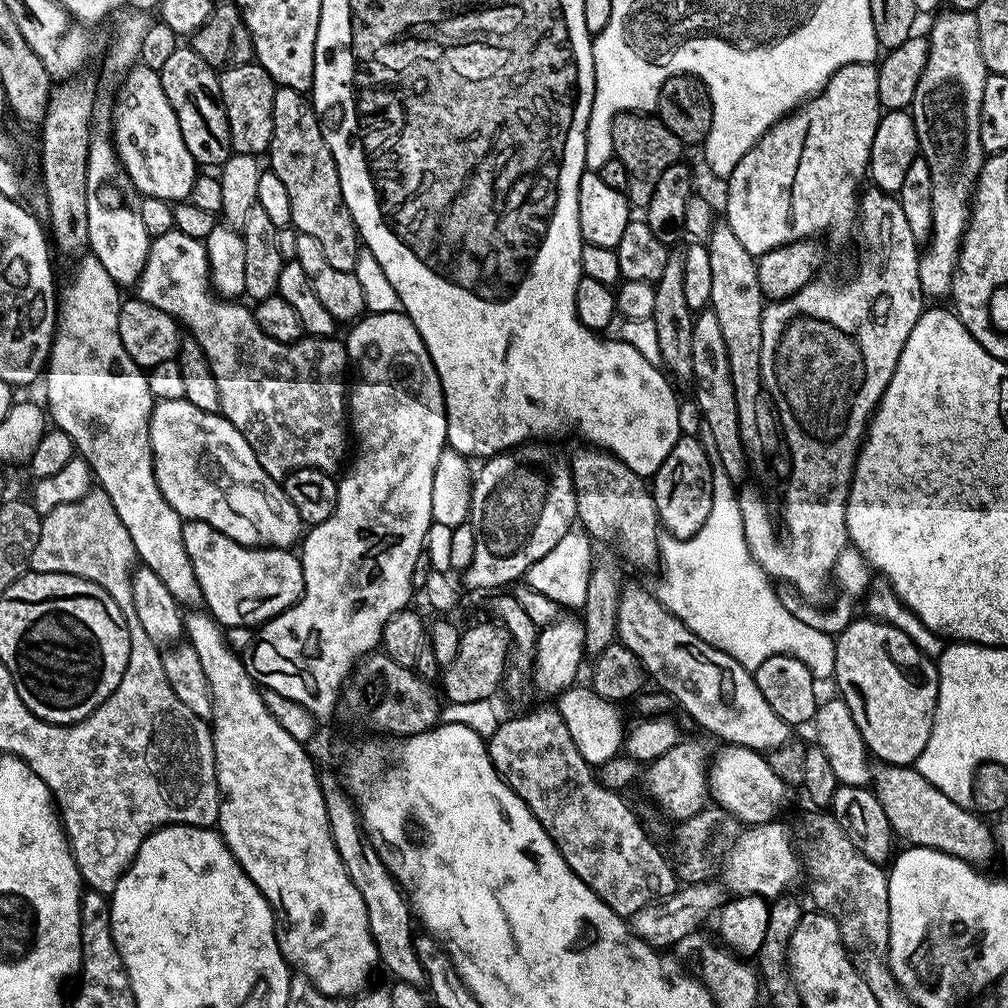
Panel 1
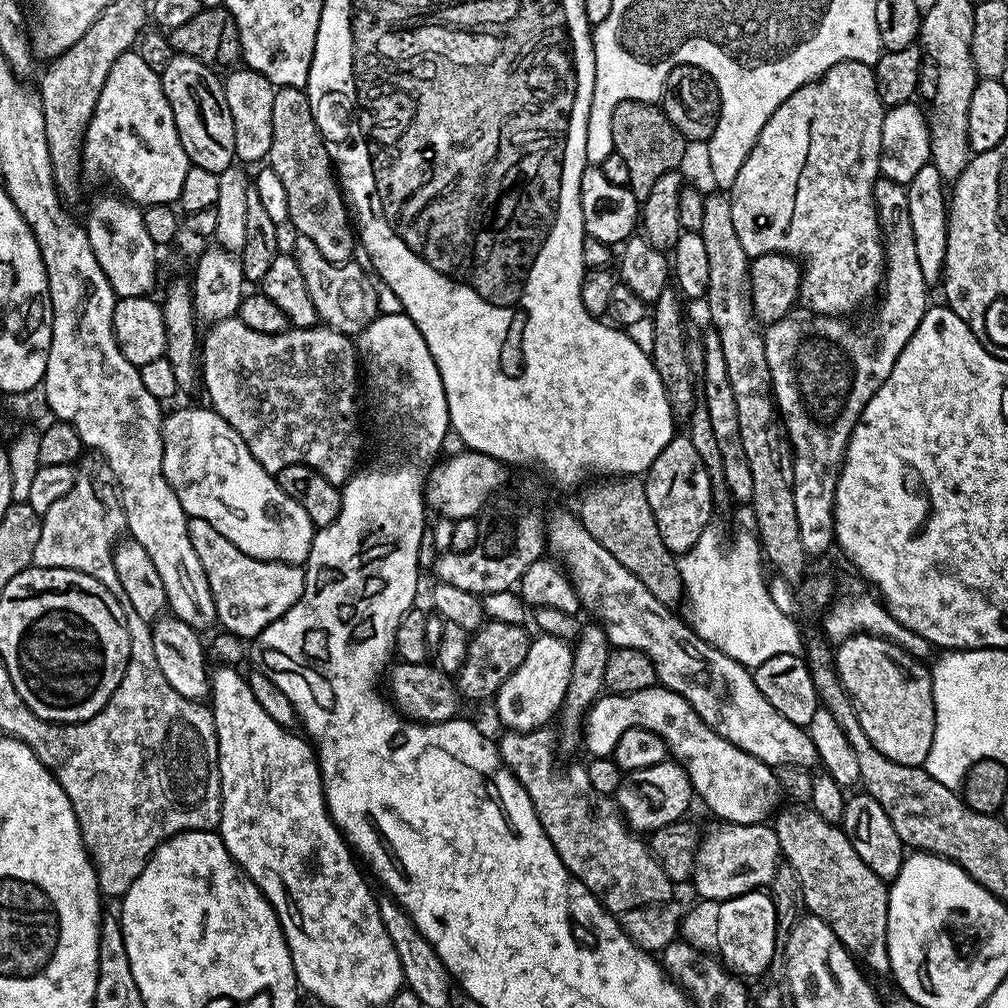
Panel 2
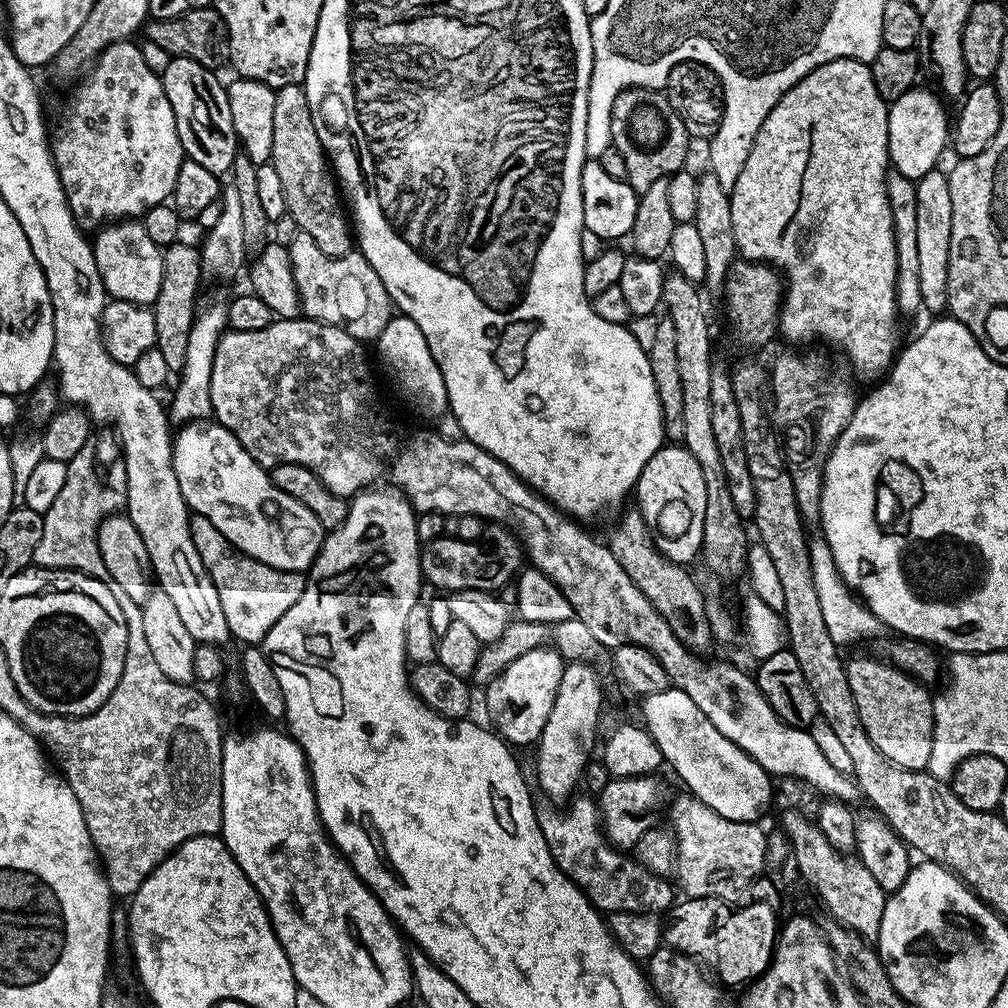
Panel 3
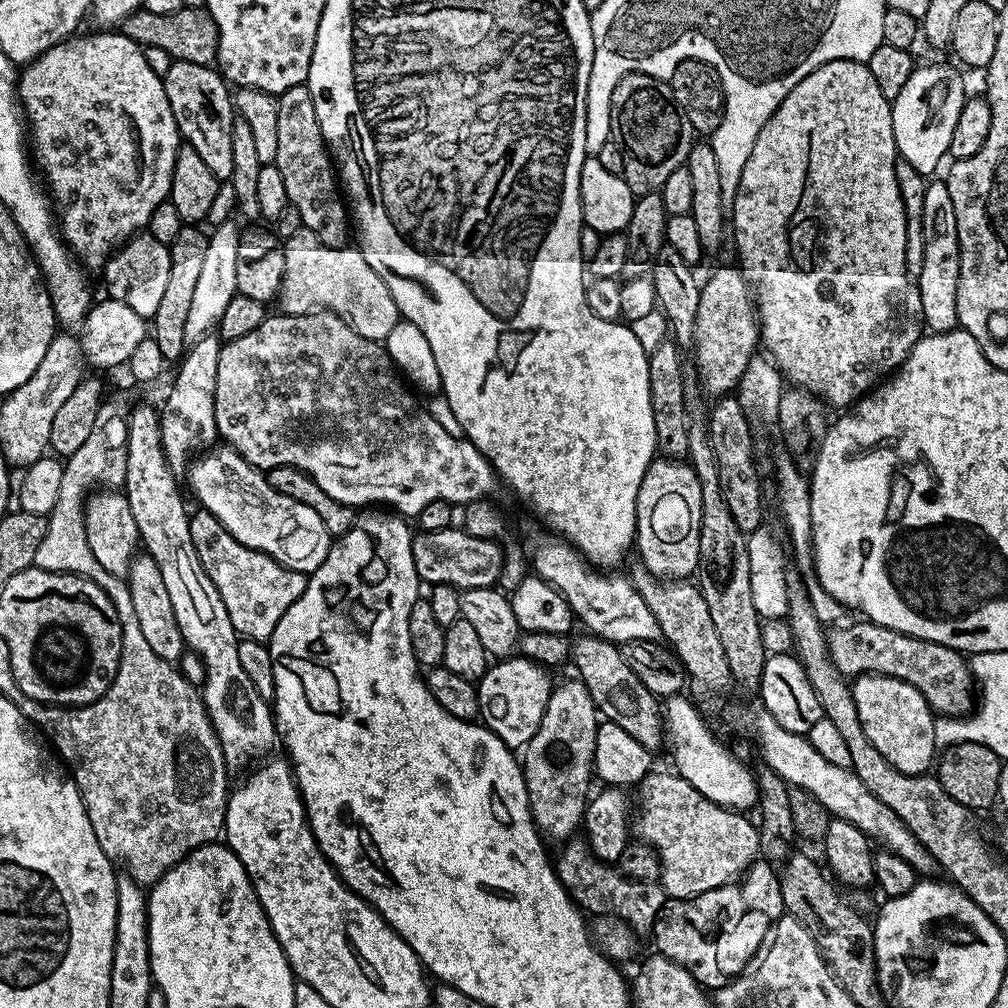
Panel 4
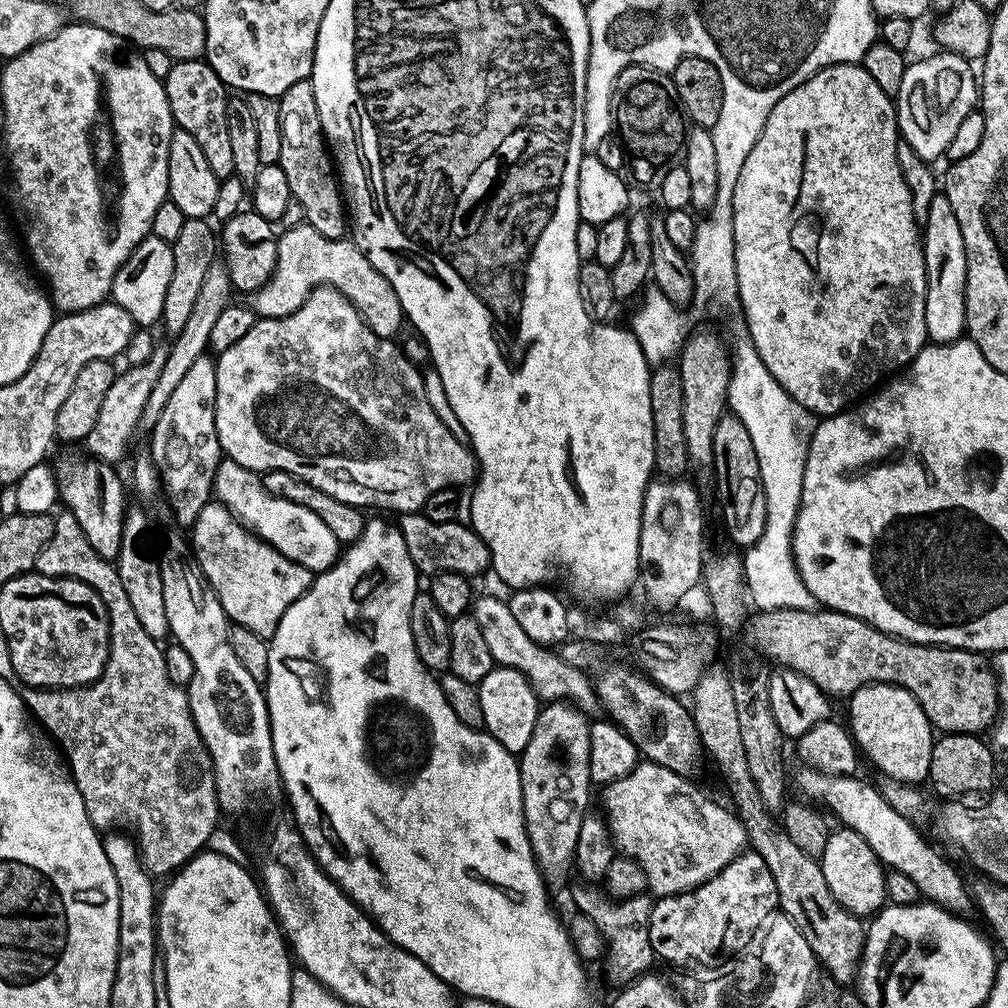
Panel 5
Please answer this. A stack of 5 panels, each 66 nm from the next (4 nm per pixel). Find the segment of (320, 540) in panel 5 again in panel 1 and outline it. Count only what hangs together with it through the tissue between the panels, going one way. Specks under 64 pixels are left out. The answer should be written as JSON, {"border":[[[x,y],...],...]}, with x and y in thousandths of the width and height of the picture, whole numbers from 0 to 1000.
{"border":[[[227,418],[222,421],[155,421],[149,419],[151,457],[155,460],[155,477],[169,502],[184,517],[199,516],[212,526],[224,530],[245,544],[289,545],[290,539],[300,532],[300,521],[292,498],[284,494],[275,473],[264,470],[248,442],[235,425]]]}

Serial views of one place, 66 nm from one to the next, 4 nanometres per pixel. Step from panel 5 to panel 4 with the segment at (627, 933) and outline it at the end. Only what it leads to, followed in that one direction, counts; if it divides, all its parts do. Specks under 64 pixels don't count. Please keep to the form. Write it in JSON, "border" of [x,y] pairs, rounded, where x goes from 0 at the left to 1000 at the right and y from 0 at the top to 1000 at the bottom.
{"border":[[[567,831],[559,838],[556,850],[551,850],[552,870],[563,884],[572,901],[588,910],[608,909],[623,916],[631,927],[646,926],[653,907],[659,901],[661,890],[654,876],[626,873],[618,869],[614,860],[597,855],[585,843],[582,833]]]}

